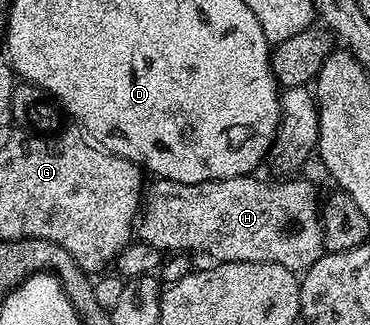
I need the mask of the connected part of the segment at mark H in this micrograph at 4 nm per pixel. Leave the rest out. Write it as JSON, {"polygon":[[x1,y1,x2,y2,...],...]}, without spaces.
{"polygon":[[251,174,241,178,213,178,198,184,178,184,156,178,153,186,142,194,139,241,163,252,197,250,200,254,209,254,216,262,276,263,292,273,303,273,325,253,318,194,308,181,299,178,286,178,280,184,272,184,256,177]]}

